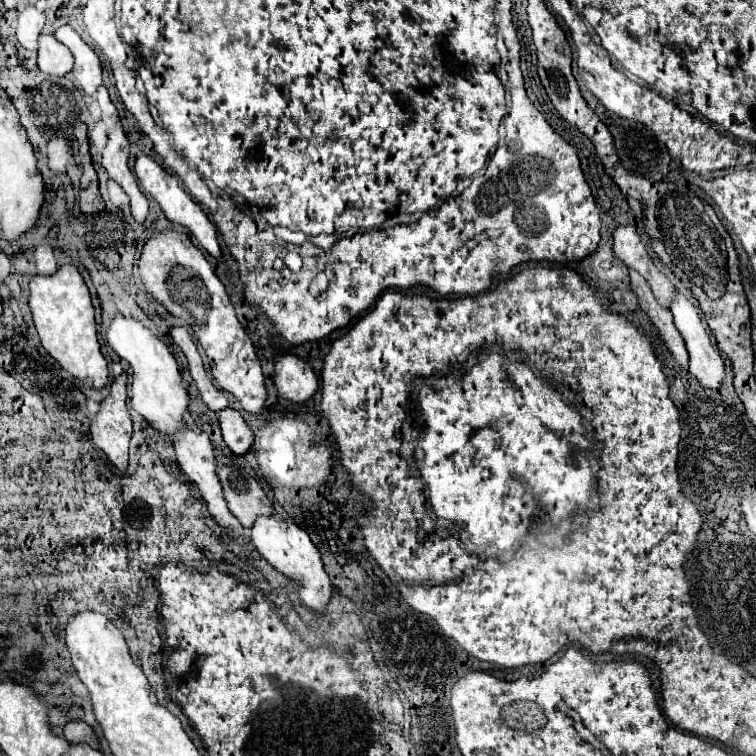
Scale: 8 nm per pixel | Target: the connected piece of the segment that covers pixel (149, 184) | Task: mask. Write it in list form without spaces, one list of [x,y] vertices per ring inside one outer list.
[[[140,155],[140,157],[136,159],[134,169],[136,169],[136,175],[138,175],[140,183],[142,183],[142,189],[144,189],[146,193],[150,193],[150,195],[156,199],[156,203],[160,205],[164,217],[166,217],[170,223],[188,229],[188,233],[190,233],[216,261],[224,261],[224,255],[222,255],[222,249],[220,249],[220,243],[218,243],[216,227],[210,223],[210,219],[208,219],[206,213],[202,211],[202,207],[200,207],[196,201],[192,201],[192,197],[180,187],[178,179],[176,179],[174,175],[170,175],[168,171],[164,171],[162,165],[156,163],[156,161],[154,161],[152,157],[148,157],[148,155]]]

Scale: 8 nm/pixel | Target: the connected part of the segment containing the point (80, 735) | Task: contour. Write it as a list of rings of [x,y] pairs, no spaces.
[[[70,721],[70,723],[64,727],[64,737],[66,737],[66,741],[70,741],[70,743],[82,743],[82,741],[86,741],[86,743],[90,743],[94,749],[98,747],[98,737],[96,737],[96,733],[94,733],[92,727],[90,727],[88,723],[84,723],[84,721]]]

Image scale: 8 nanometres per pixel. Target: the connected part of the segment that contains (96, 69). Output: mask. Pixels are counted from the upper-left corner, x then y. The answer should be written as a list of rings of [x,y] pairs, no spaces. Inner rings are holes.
[[[64,25],[60,27],[54,37],[58,41],[62,41],[70,53],[74,55],[74,69],[72,75],[78,81],[78,85],[88,93],[88,95],[96,95],[98,87],[102,85],[102,69],[100,69],[100,59],[98,55],[80,39],[80,35],[70,27]]]

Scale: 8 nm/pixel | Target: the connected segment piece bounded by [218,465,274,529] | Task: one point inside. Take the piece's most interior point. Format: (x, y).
(246, 498)

